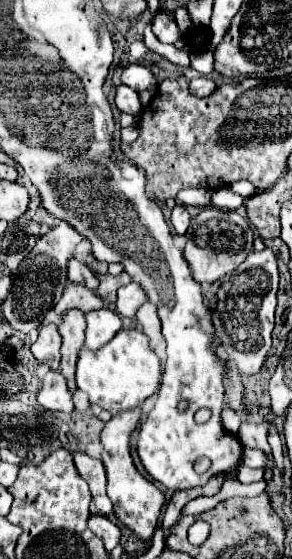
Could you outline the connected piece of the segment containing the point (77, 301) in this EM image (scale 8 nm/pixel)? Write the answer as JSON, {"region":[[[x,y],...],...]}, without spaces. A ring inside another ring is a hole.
{"region":[[[66,284],[66,292],[62,294],[60,302],[56,304],[56,314],[62,316],[66,310],[72,310],[72,308],[78,308],[82,310],[84,314],[88,314],[90,310],[98,310],[98,308],[104,308],[104,302],[102,298],[98,298],[92,290],[88,290],[86,286],[80,286],[80,284]]]}

